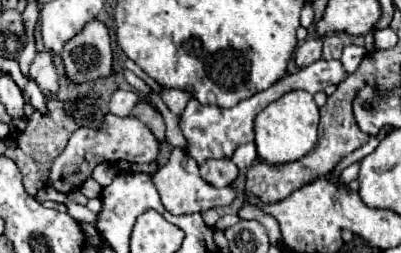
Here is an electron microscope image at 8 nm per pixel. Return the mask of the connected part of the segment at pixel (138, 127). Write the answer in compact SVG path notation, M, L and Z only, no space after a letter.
M106 114L102 130L98 130L98 132L90 130L88 132L88 128L78 128L70 136L64 152L52 164L48 184L52 188L56 188L58 192L68 194L70 190L78 188L86 178L90 178L94 166L98 166L102 162L114 164L118 160L128 160L128 162L142 164L142 162L156 160L158 154L160 154L160 142L156 140L152 130L144 122L140 122L136 116L120 118L120 116L114 116L114 114Z

